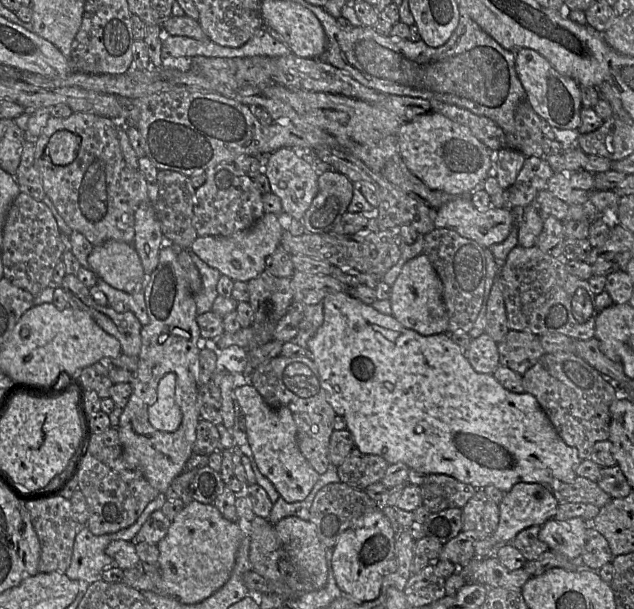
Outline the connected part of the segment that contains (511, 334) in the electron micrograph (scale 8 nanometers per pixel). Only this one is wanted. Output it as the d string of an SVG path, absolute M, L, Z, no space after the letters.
M509 330L498 350L500 365L521 375L545 354L539 336L527 331Z

